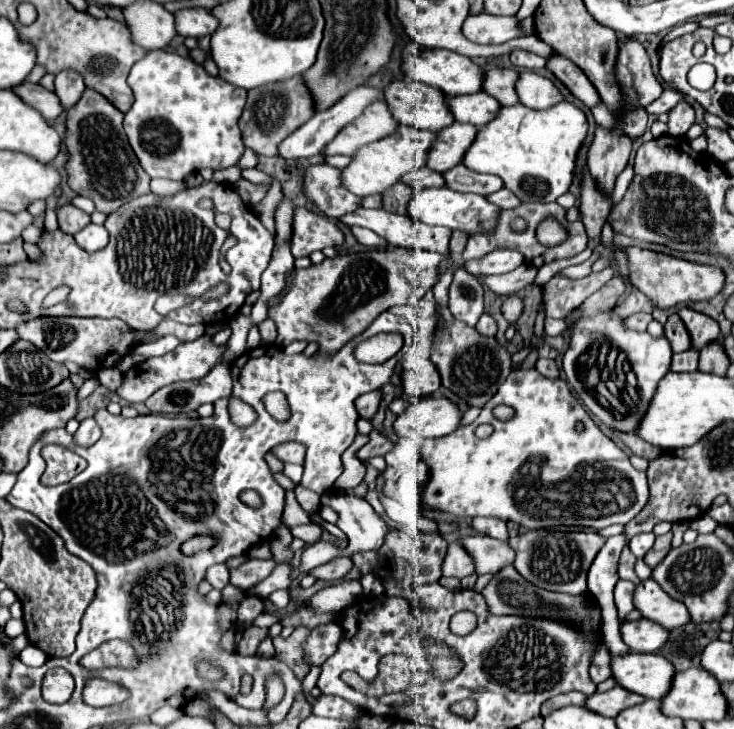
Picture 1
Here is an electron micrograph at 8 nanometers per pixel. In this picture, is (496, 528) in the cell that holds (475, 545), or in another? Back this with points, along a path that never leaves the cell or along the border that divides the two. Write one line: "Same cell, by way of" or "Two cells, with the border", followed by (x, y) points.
Two cells, with the border (472, 533), (487, 535), (488, 537), (499, 539), (503, 542), (507, 542)

